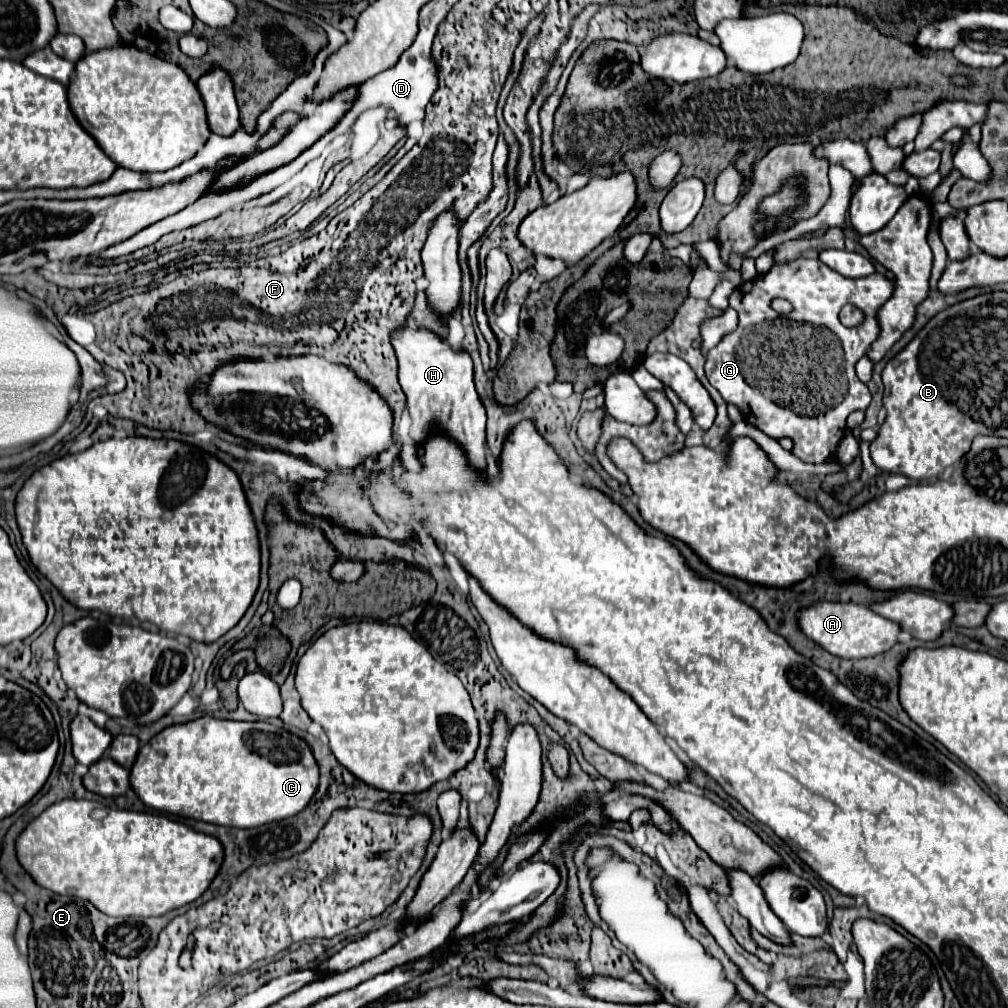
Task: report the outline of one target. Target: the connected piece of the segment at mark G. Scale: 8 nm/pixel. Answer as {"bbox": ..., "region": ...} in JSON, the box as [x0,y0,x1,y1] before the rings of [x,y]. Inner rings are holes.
{"bbox":[706,258,892,462],"region":[[[798,258],[790,264],[772,266],[766,274],[760,274],[754,280],[738,286],[730,296],[730,306],[738,312],[740,324],[706,354],[706,378],[728,404],[738,406],[748,424],[756,426],[774,440],[790,438],[794,442],[792,454],[796,454],[804,462],[826,462],[836,452],[836,446],[842,438],[842,428],[846,428],[848,414],[854,410],[866,410],[872,402],[872,394],[868,386],[858,380],[854,364],[880,336],[878,310],[892,296],[892,292],[892,280],[878,272],[866,278],[852,280],[842,278],[838,272],[826,268],[826,264],[822,264],[820,260],[806,258]],[[774,298],[786,298],[794,306],[792,314],[784,316],[772,310],[770,304]],[[844,304],[854,304],[864,310],[866,320],[862,326],[842,326],[842,322],[838,320],[838,312]]]}

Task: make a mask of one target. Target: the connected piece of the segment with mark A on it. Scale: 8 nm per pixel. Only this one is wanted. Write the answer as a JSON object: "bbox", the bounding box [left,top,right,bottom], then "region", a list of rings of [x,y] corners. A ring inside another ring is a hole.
{"bbox":[802,602,900,658],"region":[[[818,602],[818,606],[810,606],[810,610],[802,612],[802,632],[814,642],[822,644],[830,654],[840,658],[868,658],[882,652],[888,652],[894,644],[898,644],[900,624],[882,618],[866,606],[858,604],[836,604],[836,602]]]}

